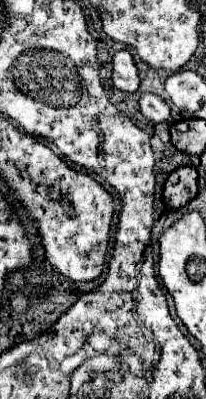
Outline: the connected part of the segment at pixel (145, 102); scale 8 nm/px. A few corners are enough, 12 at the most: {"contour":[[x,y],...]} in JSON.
{"contour":[[157,94],[139,98],[141,114],[151,122],[165,122],[171,114]]}

